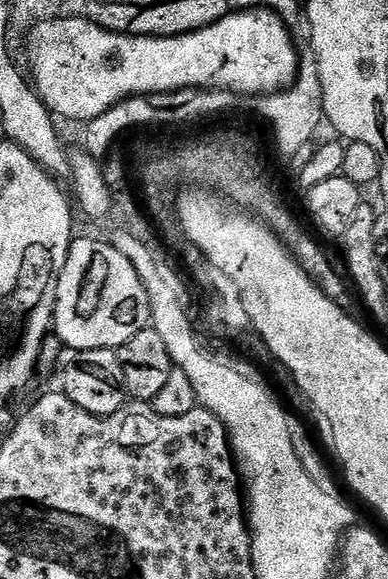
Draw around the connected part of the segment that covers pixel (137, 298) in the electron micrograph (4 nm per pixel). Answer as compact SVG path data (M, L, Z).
M75 238L70 244L68 261L58 274L58 304L54 307L52 331L61 346L71 347L71 352L74 353L92 349L117 349L132 341L136 333L151 326L151 323L150 297L132 261L124 257L124 253L120 253L120 249L113 247L105 238Z

